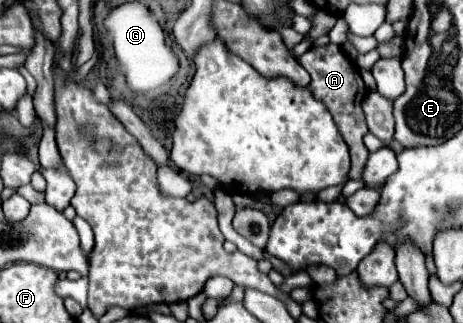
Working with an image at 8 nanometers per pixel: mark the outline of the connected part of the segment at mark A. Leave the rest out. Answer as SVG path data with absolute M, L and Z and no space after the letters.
M328 43L322 47L310 47L304 55L296 57L298 63L310 73L312 81L312 93L316 99L320 99L322 103L326 103L328 111L332 113L348 149L350 149L350 157L352 157L352 169L350 169L350 179L362 179L362 171L364 171L364 163L368 161L368 149L364 145L364 135L368 133L366 129L366 121L364 121L364 113L360 103L366 97L366 85L358 73L358 67L344 55L340 45Z

